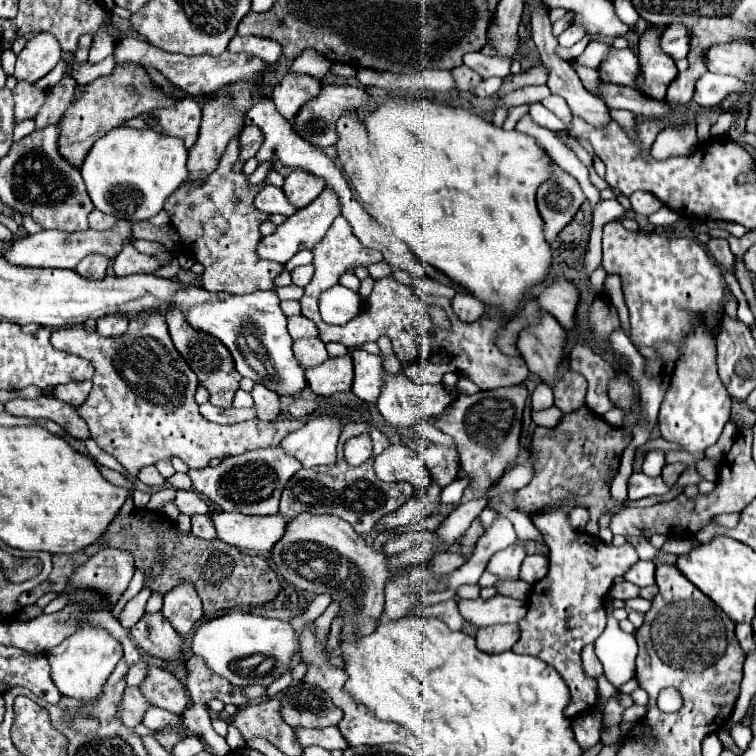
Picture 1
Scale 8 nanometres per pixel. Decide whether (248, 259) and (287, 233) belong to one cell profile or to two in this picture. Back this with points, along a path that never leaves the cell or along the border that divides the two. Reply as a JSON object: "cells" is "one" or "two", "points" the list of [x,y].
{"cells":"two","points":[[264,236],[257,245],[257,255],[260,258],[284,265]]}

